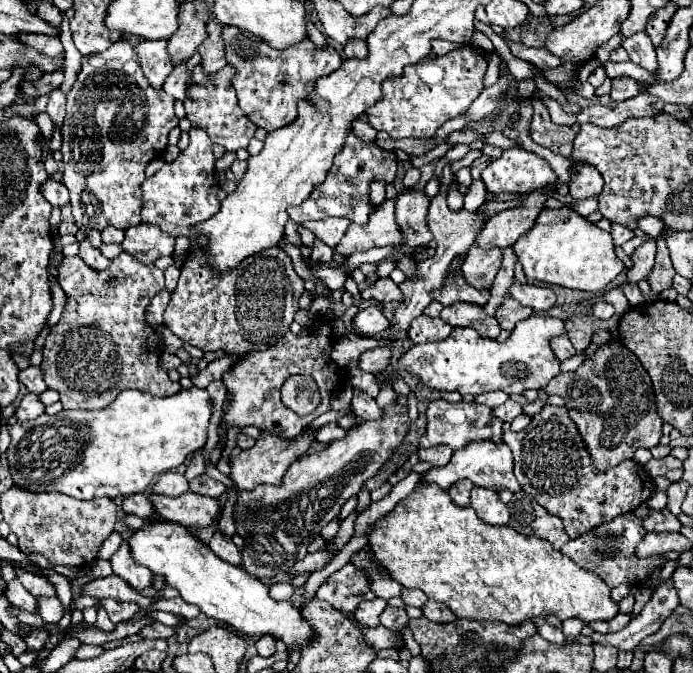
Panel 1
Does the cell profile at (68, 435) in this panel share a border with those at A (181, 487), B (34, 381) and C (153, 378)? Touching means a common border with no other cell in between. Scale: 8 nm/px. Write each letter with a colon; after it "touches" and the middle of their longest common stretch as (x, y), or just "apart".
A: touches (160, 474)
B: apart
C: touches (118, 394)

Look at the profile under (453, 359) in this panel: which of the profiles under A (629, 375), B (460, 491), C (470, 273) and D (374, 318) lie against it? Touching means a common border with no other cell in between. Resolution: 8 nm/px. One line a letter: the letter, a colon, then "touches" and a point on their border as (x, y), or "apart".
A: touches (551, 379)
B: apart
C: apart
D: apart

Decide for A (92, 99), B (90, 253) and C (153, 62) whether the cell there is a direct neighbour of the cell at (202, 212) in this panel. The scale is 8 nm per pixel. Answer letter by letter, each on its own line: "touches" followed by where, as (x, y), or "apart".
A: touches (141, 199)
B: apart
C: apart

